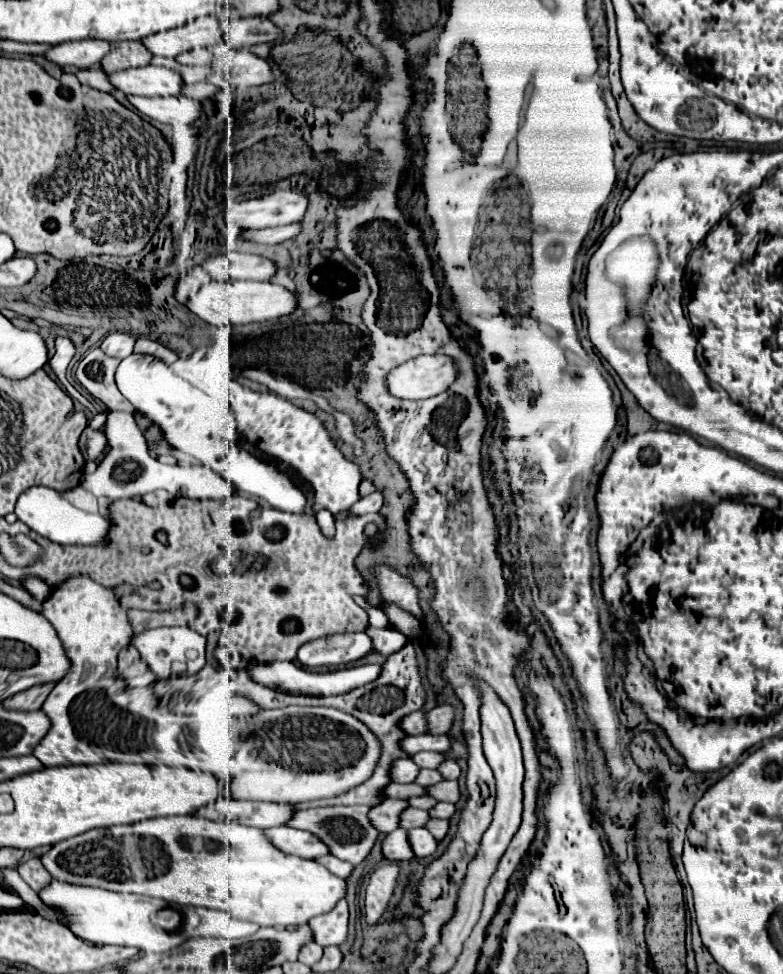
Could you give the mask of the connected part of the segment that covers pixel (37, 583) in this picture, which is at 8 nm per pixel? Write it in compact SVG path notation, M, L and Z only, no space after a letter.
M28 577L24 579L22 587L36 599L36 601L44 601L48 595L50 595L50 587L42 581L42 579L36 579L36 577Z

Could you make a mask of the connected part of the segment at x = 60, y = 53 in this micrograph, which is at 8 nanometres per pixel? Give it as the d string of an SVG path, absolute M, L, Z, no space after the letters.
M84 39L84 41L68 41L54 45L46 57L60 67L74 65L78 69L88 69L90 65L102 61L110 51L114 49L114 43L104 43L102 39Z

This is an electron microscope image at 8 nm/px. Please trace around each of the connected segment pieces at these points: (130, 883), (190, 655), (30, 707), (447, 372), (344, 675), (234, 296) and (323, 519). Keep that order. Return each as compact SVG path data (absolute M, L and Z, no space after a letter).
M198 815L156 817L132 825L92 829L78 837L56 843L40 857L40 861L52 877L66 883L158 897L176 905L220 909L234 919L252 921L260 927L292 927L308 923L312 917L332 911L332 907L336 907L336 903L346 897L346 881L342 877L330 873L316 859L304 859L276 851L276 847L268 843L268 837L262 829L210 821Z
M158 627L158 629L148 629L138 633L132 639L132 645L140 651L142 659L148 663L150 671L156 677L170 677L170 669L172 669L172 661L184 661L188 665L190 673L196 673L204 667L206 663L206 639L196 633L190 627Z
M38 685L28 691L12 695L12 699L6 699L2 705L8 707L8 711L36 711L42 707L44 699L52 691L54 685Z
M420 355L396 367L388 377L388 389L398 399L428 399L448 391L456 381L458 367L448 355Z
M288 661L264 663L264 665L250 669L252 677L258 683L268 685L278 691L298 693L298 695L340 695L340 693L352 691L356 687L362 687L366 683L372 683L374 679L380 677L380 671L382 671L382 665L356 665L356 667L346 667L346 669L338 669L338 671L330 671L330 673L310 673L294 663L288 663Z
M212 281L204 285L196 295L190 297L188 309L196 313L202 321L212 325L246 325L246 323L260 323L272 321L284 315L292 315L298 309L298 295L288 291L276 283L262 283L262 281Z
M320 509L315 516L322 529L322 533L326 535L326 537L333 537L335 535L334 516L325 509Z

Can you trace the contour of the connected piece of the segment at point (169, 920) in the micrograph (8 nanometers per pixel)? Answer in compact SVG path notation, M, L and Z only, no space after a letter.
M168 907L168 909L162 909L162 911L156 913L154 923L156 923L158 927L166 929L166 931L176 931L176 929L182 925L182 915L180 915L178 911L174 911L174 909Z

